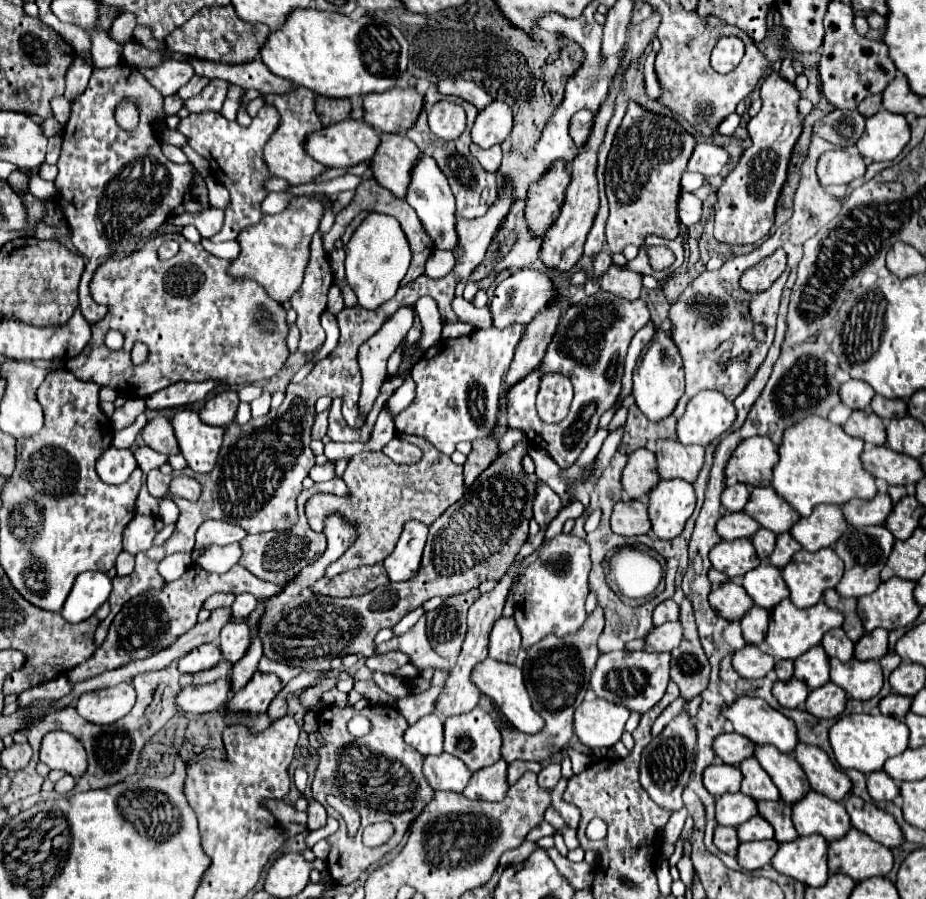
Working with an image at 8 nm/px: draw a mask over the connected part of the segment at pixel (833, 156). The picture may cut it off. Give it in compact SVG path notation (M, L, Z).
M835 150L827 152L821 156L817 164L817 174L823 186L827 184L849 184L865 174L865 160L863 156L849 154L845 150Z

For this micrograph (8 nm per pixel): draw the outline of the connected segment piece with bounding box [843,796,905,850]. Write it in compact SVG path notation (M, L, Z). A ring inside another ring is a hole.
M849 796L843 804L851 816L853 828L861 830L871 840L875 840L875 842L879 842L891 850L903 846L905 836L889 812L877 808L871 802L867 804L865 800L861 800L857 796Z

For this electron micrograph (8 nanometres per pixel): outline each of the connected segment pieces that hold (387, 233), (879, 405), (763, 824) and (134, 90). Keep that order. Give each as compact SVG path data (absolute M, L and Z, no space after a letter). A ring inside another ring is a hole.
M369 214L361 226L355 230L351 242L347 244L347 284L355 290L359 306L367 310L379 308L383 302L391 300L399 288L399 282L407 274L411 262L411 250L399 222L391 216Z
M879 394L871 400L871 410L883 420L907 416L907 404L903 400L887 400L887 398L879 396Z
M753 816L751 820L743 822L739 828L739 842L751 842L751 840L767 840L773 838L773 828L771 824L761 818L761 816Z
M171 58L157 68L139 68L139 72L127 64L105 70L93 68L87 90L73 100L69 124L63 128L63 146L57 162L59 174L55 178L59 192L57 204L71 228L73 246L89 258L79 284L81 314L89 324L97 324L107 314L107 306L93 302L89 292L89 282L97 266L103 264L101 260L129 256L169 216L205 210L191 192L191 164L167 160L155 136L155 124L165 120L163 98L177 94L177 90L191 80L195 74L191 62ZM123 100L133 102L139 110L139 124L129 132L115 120L115 110Z

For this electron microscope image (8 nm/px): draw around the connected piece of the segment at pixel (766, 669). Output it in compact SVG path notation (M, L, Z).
M745 646L743 650L733 654L733 666L741 678L757 680L773 670L775 660L759 646Z

